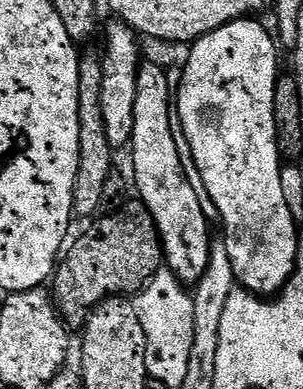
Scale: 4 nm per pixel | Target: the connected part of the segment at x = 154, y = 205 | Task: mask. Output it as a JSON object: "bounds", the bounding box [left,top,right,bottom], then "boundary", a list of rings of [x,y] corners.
{"bounds":[130,60,208,286],"boundary":[[[147,60],[137,70],[137,97],[134,98],[130,143],[132,176],[136,179],[137,190],[140,191],[138,199],[153,216],[157,234],[163,244],[163,259],[167,267],[185,285],[195,286],[203,278],[208,266],[208,216],[200,205],[201,193],[197,185],[188,181],[184,164],[180,161],[181,145],[174,131],[173,81],[172,84],[168,81],[167,74],[154,61]]]}

